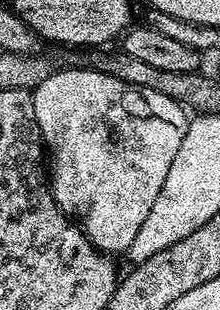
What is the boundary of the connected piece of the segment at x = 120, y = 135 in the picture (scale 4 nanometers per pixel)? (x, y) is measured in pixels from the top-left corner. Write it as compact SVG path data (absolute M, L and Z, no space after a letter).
M53 71L48 78L38 83L36 89L31 90L32 102L34 103L34 119L40 128L40 139L44 142L47 160L50 162L50 188L52 198L58 203L58 207L64 214L71 217L84 234L90 239L90 243L102 253L109 255L127 254L130 243L138 236L138 230L142 223L146 223L146 215L154 207L154 199L158 199L158 191L162 191L162 183L166 183L166 171L170 171L170 163L174 163L174 155L178 155L178 147L182 147L182 139L186 139L186 131L190 124L185 106L158 91L136 88L122 79L112 78L108 74L95 71L86 73L60 73Z

